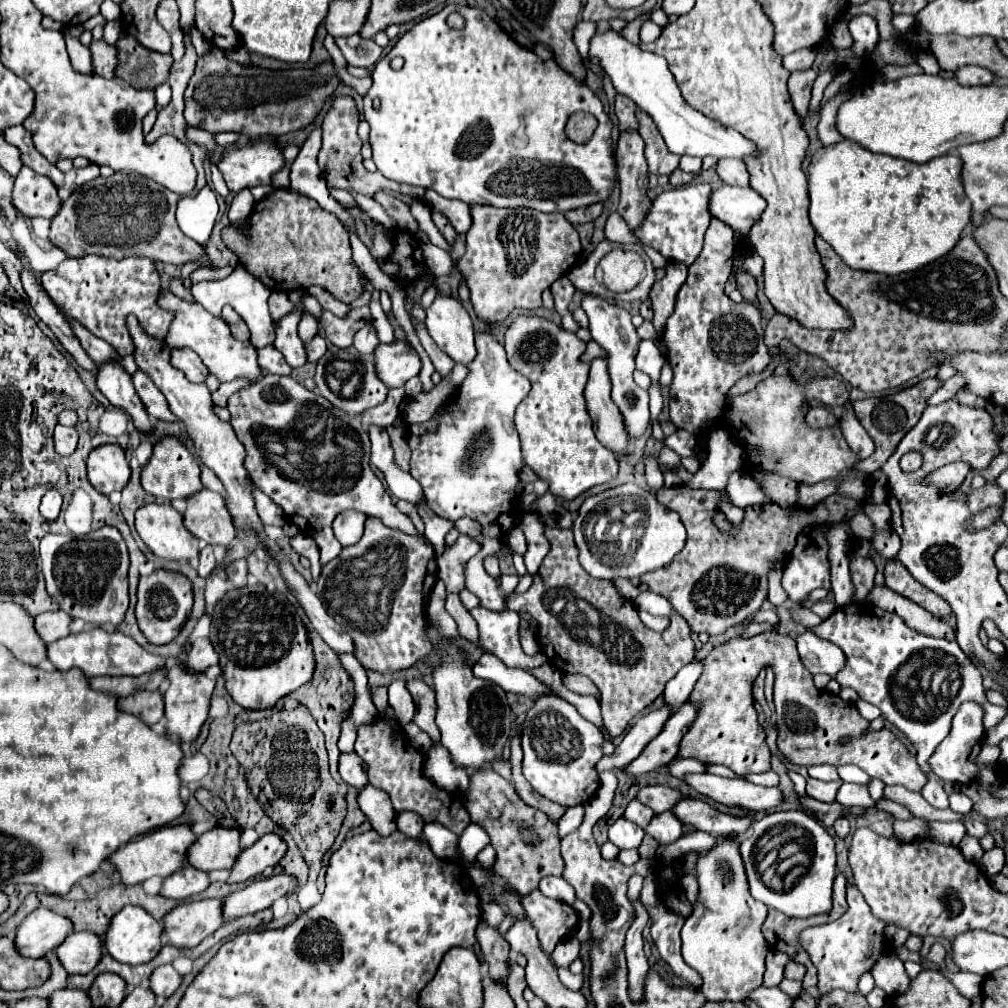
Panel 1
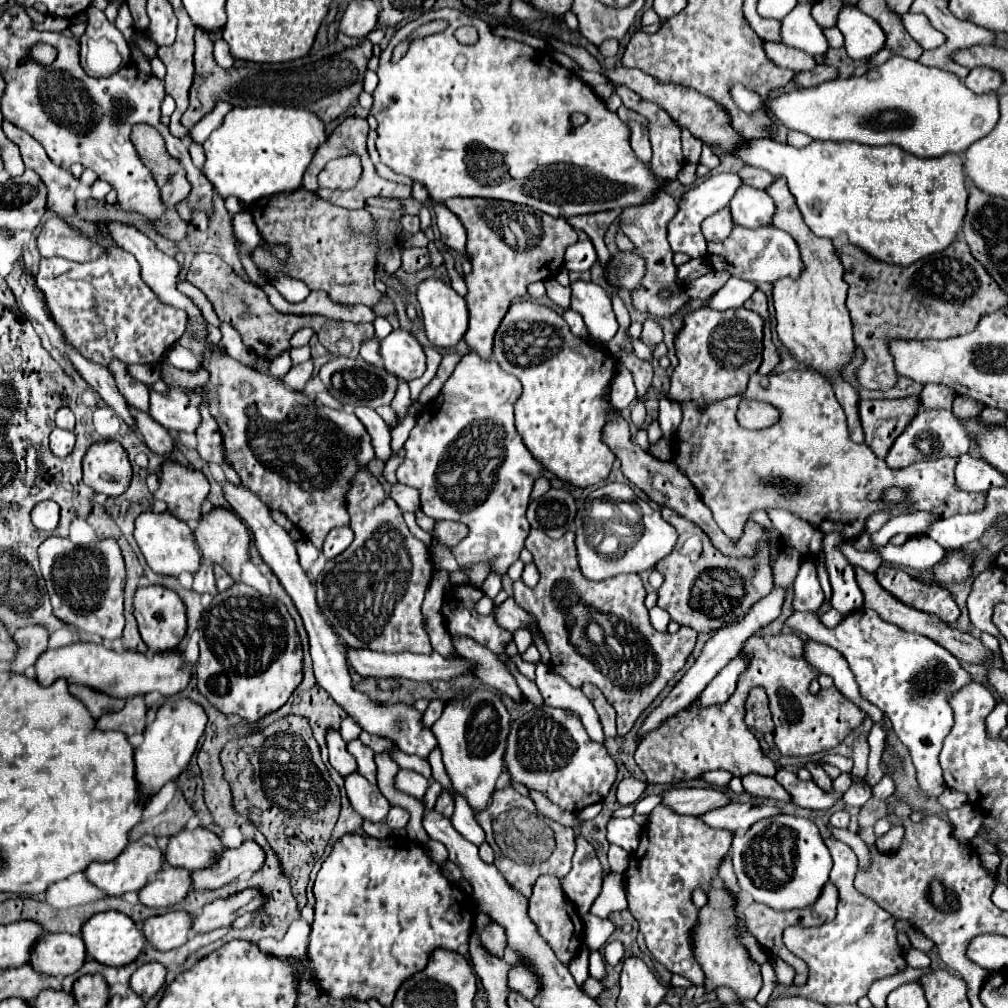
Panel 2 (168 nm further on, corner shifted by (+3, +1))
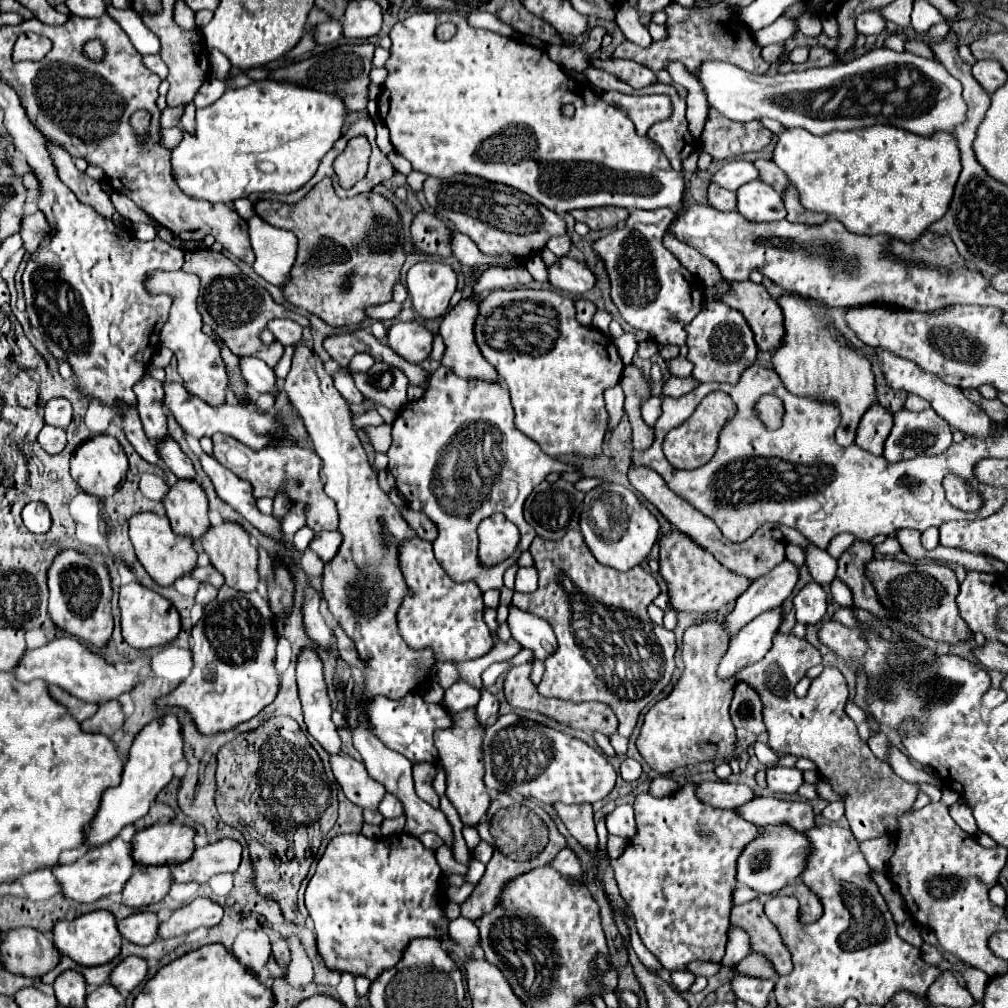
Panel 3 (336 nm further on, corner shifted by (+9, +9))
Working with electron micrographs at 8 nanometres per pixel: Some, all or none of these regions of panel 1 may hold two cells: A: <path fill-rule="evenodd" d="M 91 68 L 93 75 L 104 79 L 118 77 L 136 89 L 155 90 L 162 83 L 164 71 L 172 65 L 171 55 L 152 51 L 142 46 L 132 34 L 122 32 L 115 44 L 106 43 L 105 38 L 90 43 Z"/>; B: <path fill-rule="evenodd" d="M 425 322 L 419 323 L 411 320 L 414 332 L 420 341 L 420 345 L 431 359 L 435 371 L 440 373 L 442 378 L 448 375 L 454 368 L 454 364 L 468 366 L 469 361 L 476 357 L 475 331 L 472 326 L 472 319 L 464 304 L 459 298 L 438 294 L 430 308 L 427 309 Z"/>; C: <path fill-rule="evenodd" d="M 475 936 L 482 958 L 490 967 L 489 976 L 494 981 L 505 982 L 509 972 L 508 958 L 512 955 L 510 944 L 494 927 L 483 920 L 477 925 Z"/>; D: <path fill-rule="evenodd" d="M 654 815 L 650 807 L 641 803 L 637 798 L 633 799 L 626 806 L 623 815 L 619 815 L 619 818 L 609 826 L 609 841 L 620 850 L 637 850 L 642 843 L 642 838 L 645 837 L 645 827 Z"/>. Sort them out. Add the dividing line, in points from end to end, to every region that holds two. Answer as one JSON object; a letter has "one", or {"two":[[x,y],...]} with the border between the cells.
{"A":{"two":[[115,44],[118,59],[114,72],[115,75]]},"B":{"two":[[424,322],[433,342],[456,362]]},"C":"one","D":{"two":[[621,815],[633,821],[644,828]]}}

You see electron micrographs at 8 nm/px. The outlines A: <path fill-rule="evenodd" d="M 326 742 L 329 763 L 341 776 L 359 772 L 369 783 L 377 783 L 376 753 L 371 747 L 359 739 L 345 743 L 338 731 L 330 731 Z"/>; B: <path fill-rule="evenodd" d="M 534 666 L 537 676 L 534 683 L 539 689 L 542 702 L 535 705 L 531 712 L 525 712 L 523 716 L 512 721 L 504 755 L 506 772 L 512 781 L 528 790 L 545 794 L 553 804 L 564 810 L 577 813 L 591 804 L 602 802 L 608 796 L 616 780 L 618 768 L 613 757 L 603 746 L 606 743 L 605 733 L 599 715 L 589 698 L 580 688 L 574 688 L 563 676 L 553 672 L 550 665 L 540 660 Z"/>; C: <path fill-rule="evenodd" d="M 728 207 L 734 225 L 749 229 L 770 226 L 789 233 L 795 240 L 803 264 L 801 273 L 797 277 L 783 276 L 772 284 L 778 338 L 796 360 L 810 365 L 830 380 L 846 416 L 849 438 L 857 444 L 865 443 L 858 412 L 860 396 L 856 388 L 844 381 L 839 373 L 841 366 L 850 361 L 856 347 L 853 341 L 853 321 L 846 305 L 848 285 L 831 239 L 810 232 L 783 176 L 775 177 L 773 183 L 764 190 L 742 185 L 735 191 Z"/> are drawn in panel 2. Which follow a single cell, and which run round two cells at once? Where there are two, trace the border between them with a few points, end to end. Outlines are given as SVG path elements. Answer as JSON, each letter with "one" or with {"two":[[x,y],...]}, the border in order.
{"A":{"two":[[347,743],[346,749],[355,760],[357,771]]},"B":{"two":[[542,702],[572,709],[580,718],[586,733],[602,746]]},"C":{"two":[[764,189],[774,203],[774,212],[770,225]]}}

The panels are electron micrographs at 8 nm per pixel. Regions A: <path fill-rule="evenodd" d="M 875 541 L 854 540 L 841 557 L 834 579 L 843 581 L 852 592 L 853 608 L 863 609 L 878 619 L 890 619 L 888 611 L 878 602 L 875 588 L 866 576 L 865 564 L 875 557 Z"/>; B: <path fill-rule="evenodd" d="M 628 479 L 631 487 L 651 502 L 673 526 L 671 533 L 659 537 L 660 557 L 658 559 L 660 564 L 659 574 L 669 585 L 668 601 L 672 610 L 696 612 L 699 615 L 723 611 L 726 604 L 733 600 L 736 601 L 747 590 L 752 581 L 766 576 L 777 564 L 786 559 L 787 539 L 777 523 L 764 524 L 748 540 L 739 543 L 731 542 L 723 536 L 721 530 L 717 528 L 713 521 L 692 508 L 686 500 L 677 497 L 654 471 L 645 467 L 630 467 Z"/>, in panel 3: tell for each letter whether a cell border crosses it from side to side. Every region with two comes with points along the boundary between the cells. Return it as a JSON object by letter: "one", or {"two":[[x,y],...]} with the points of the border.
{"A":"one","B":{"two":[[673,529],[676,528],[706,549],[730,571],[739,573],[751,581]]}}

